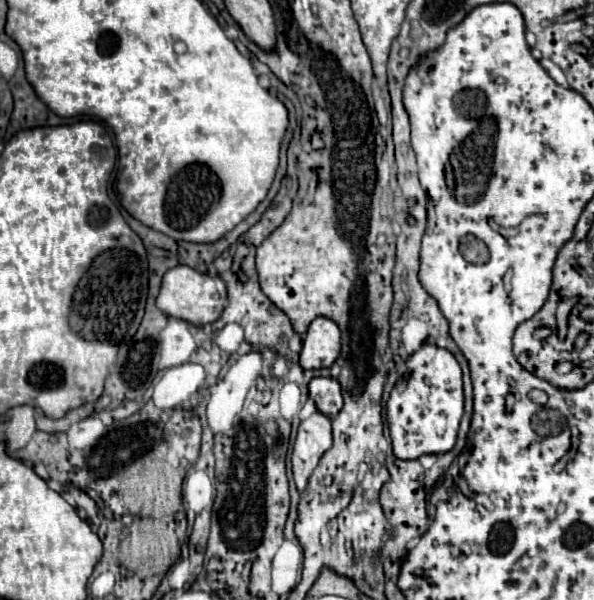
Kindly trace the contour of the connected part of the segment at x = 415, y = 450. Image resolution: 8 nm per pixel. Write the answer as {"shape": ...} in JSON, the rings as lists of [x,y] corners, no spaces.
{"shape":[[[422,345],[406,361],[406,373],[394,385],[386,403],[392,449],[398,459],[418,459],[426,453],[446,453],[456,445],[464,413],[462,369],[454,355],[436,345]]]}

